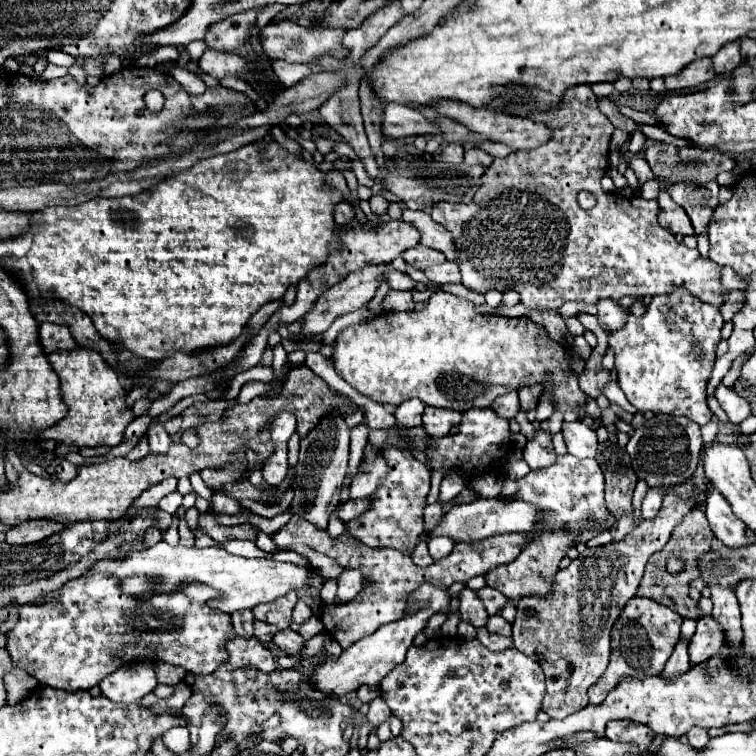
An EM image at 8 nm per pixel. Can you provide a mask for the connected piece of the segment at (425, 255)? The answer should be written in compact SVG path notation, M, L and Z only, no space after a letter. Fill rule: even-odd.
M418 245L416 249L408 249L408 253L404 253L402 259L406 263L410 263L412 267L420 269L420 271L426 269L426 267L430 267L430 265L436 265L436 263L444 263L446 261L442 257L442 253L436 253L434 249L428 249L424 245Z

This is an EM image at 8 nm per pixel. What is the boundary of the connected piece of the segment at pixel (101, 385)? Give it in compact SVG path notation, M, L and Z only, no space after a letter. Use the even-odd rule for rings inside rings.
M78 347L72 353L52 353L48 355L48 361L60 377L64 403L70 407L70 411L60 423L46 429L38 437L78 447L82 445L114 447L122 443L124 429L128 427L128 423L132 423L134 413L126 405L128 391L120 379L120 373L114 367L110 367L98 351L84 347Z

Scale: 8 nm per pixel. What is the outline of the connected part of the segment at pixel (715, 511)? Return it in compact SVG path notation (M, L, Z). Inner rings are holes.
M712 491L706 501L706 517L710 523L710 529L716 539L720 539L728 547L740 547L748 545L746 539L746 525L732 513L732 507L728 501L724 501L720 491Z

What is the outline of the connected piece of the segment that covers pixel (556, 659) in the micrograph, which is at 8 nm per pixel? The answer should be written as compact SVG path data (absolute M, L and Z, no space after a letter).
M668 487L656 519L642 521L618 543L582 551L568 569L556 573L548 597L524 597L518 601L516 621L512 625L514 647L536 659L546 675L542 711L550 719L564 719L588 705L588 689L608 667L612 625L618 621L624 605L636 595L650 555L668 543L674 525L678 525L692 507L692 501L678 499L674 489Z

